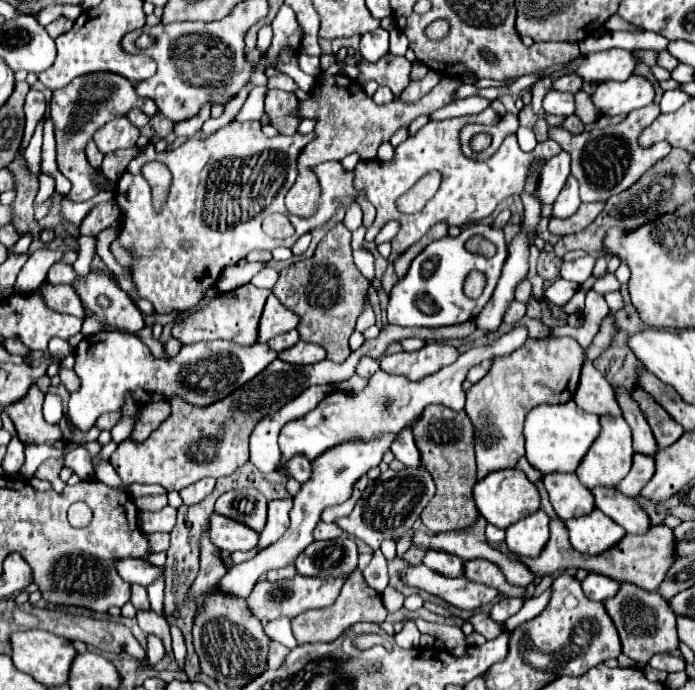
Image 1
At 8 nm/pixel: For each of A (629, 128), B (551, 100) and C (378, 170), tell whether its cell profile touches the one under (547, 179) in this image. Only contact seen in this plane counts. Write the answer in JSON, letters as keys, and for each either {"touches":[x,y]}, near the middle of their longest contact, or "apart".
{"A":{"touches":[570,159]},"B":"apart","C":{"touches":[553,156]}}

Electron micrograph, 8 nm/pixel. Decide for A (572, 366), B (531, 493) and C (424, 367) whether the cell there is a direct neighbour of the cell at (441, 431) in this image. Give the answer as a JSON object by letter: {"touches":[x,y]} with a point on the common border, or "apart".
{"A":{"touches":[473,441]},"B":{"touches":[473,500]},"C":"apart"}

